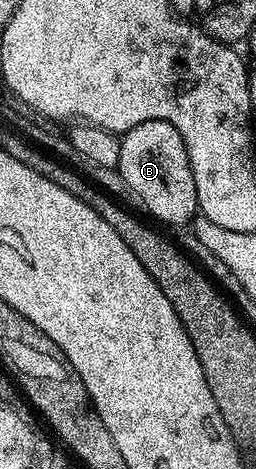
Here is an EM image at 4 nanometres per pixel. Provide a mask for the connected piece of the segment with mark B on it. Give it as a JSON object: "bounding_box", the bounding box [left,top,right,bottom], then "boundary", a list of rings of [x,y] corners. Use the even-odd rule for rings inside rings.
{"bounding_box":[116,121,198,226],"boundary":[[[166,121],[139,123],[121,137],[121,150],[116,170],[125,180],[125,189],[145,204],[153,217],[165,225],[188,226],[198,216],[197,188],[187,159],[183,135]]]}

